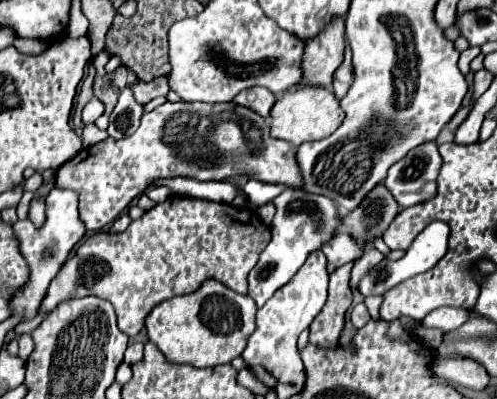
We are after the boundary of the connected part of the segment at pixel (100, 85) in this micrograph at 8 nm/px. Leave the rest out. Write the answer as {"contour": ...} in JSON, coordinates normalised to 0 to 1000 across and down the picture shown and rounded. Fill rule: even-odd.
{"contour":[[[203,130],[187,145],[187,160],[195,170],[195,190],[191,190],[191,206],[187,206],[187,226],[191,226],[191,241],[211,261],[211,286],[223,286],[231,261],[235,261],[235,246],[239,236],[247,231],[252,211],[256,211],[256,190],[260,190],[260,175],[252,165],[239,165],[231,180],[211,180],[211,160],[215,160],[219,140],[215,130]]]}

